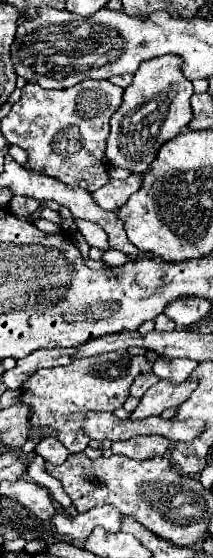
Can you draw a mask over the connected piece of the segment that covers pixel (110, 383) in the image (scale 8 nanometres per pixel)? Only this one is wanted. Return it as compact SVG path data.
M102 354L92 358L80 358L68 366L56 366L56 368L42 368L28 378L28 382L22 386L22 402L30 404L34 414L30 418L30 426L52 426L58 436L58 440L68 448L70 454L82 452L90 438L82 434L80 430L80 414L88 410L100 410L100 412L114 412L116 408L122 408L122 404L128 398L130 386L136 376L144 372L152 372L154 360L148 360L146 354L142 356L130 356L130 354Z

